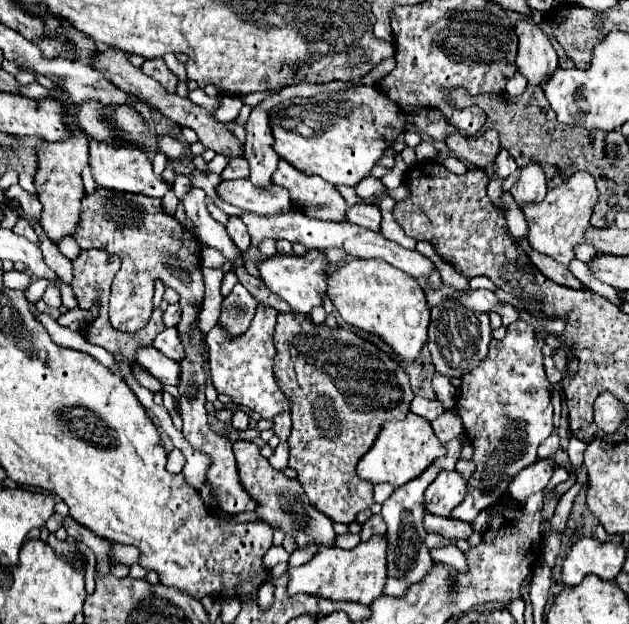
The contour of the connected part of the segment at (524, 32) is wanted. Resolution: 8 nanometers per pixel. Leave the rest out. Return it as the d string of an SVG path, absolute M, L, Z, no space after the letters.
M530 19L516 21L516 35L520 41L516 55L518 71L530 85L540 85L558 69L558 55L550 37Z

